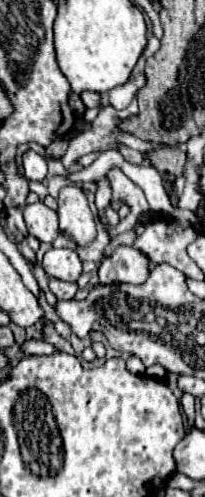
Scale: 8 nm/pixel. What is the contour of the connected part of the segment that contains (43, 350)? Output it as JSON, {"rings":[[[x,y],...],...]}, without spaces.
{"rings":[[[29,340],[29,342],[21,344],[21,350],[31,354],[31,356],[49,356],[49,354],[59,352],[57,346],[53,346],[49,342],[39,342],[39,340]]]}

